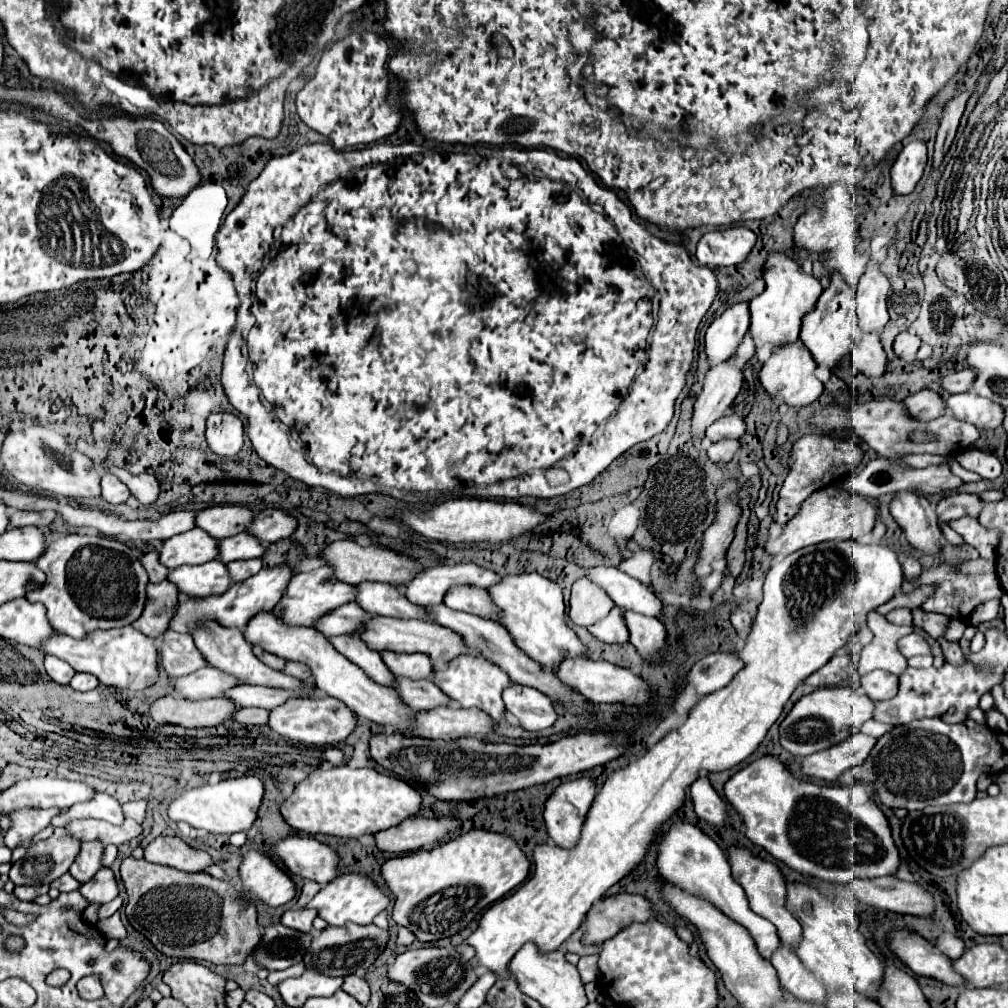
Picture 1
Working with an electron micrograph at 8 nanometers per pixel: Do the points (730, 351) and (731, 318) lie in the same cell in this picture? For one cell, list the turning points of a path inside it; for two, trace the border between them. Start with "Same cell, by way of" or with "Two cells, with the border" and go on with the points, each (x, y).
Same cell, by way of (726, 335)

